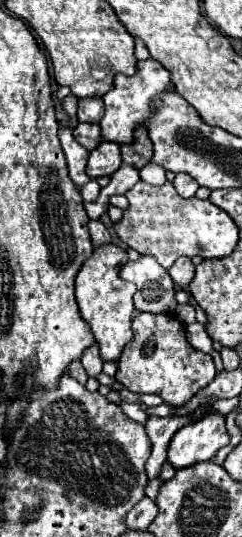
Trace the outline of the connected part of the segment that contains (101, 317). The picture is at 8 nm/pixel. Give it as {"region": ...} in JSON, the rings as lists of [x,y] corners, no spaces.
{"region":[[[107,243],[95,247],[93,255],[83,263],[75,277],[75,297],[81,311],[81,317],[89,323],[95,343],[99,345],[99,353],[105,361],[117,361],[123,347],[133,339],[131,321],[133,321],[133,293],[135,287],[119,277],[121,267],[127,263],[127,251],[119,245]]]}

